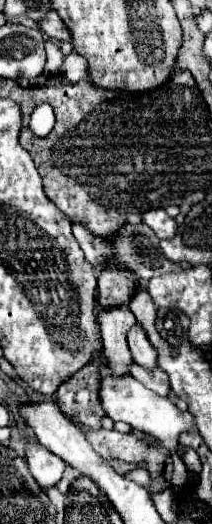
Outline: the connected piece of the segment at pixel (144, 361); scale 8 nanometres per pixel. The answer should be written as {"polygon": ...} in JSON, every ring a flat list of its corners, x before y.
{"polygon":[[136,325,136,327,132,327,128,331,128,347,130,347,134,363,138,363,140,367,146,367,146,369,154,369,156,367,158,351,148,341,148,337,146,337,146,333,144,333,144,329,140,325]]}

